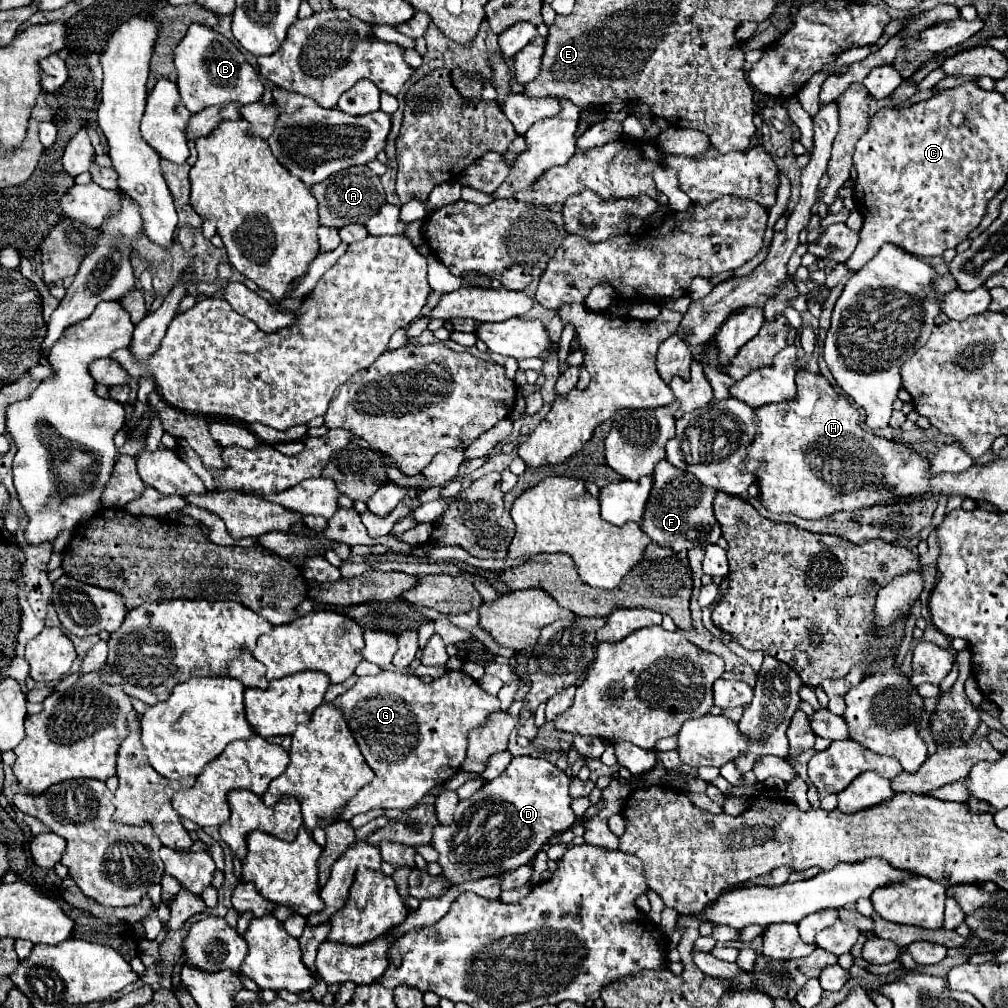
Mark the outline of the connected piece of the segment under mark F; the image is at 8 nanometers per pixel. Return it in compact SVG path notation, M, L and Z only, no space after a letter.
M666 458L660 460L654 468L654 488L648 500L648 514L644 516L642 530L652 538L652 542L660 546L670 546L674 552L690 550L690 548L706 548L708 544L716 544L722 536L720 524L714 518L712 500L716 490L704 486L692 474L672 466Z

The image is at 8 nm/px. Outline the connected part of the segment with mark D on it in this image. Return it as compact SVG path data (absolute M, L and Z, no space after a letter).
M514 758L498 778L482 786L472 798L458 802L450 826L436 826L432 846L440 852L442 876L452 884L462 884L502 874L496 868L506 872L530 864L550 836L576 822L568 784L570 778L546 758Z

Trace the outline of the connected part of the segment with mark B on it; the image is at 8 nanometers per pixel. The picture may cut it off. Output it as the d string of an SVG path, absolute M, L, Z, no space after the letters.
M192 24L188 28L186 38L176 48L174 64L178 70L176 84L180 96L192 114L214 104L226 104L226 102L250 104L262 98L264 86L256 70L246 62L244 54L228 38L224 38L222 34L218 34L208 26Z

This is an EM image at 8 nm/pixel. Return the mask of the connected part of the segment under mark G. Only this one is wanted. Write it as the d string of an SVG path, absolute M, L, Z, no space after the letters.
M382 670L376 676L360 676L358 682L338 696L334 702L342 712L348 728L354 734L354 740L360 746L368 766L376 772L376 778L352 798L348 804L348 818L360 812L368 812L372 808L402 808L408 810L416 806L434 786L446 784L460 770L466 760L468 750L468 732L484 726L490 714L500 710L498 696L488 694L480 688L480 684L470 678L464 670L448 670L444 676L434 678L426 684L420 676Z

